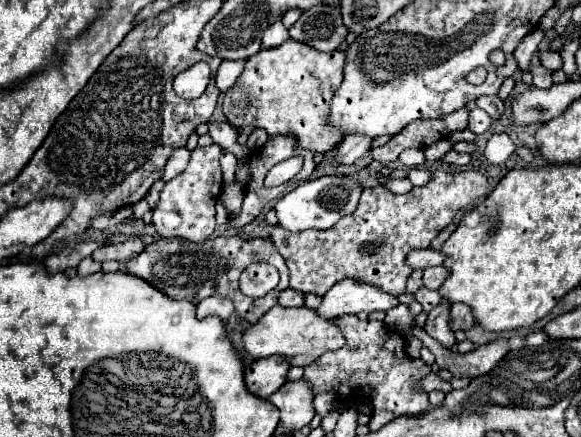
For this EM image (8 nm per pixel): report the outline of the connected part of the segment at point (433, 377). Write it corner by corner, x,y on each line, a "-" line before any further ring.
429,374
429,378
423,380
423,388
425,388
427,392
431,392
431,390
441,390
441,392
445,392
445,394
453,390
451,384
445,382
445,380
441,380
437,374

